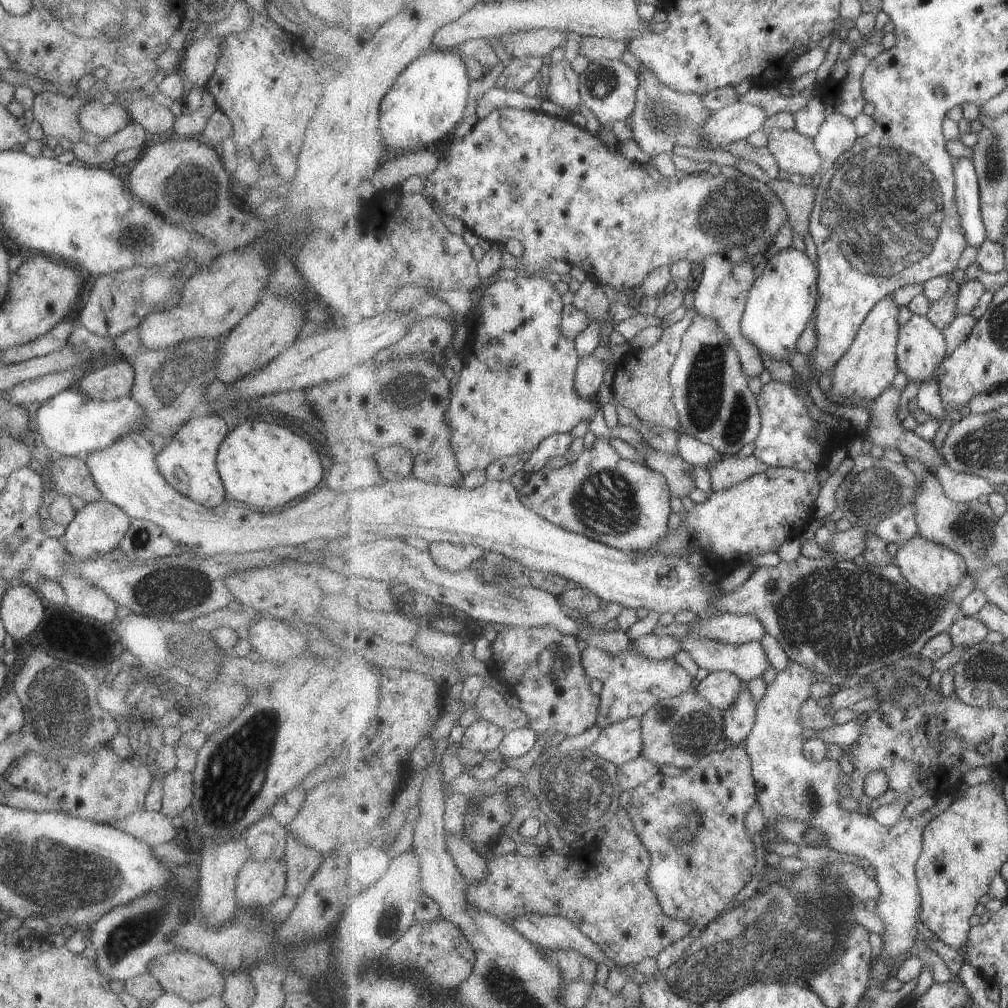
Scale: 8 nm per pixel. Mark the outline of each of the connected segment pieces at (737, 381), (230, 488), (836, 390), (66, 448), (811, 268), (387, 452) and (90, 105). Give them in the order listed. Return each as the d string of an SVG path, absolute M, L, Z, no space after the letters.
M697 313L693 324L684 334L681 350L670 372L674 405L680 414L680 432L713 446L724 456L736 455L743 446L754 442L762 430L762 412L758 395L753 394L749 388L749 379L742 365L740 354L730 343L726 330L723 330L715 319Z
M254 414L247 422L243 422L241 426L233 428L229 434L225 435L217 449L215 464L226 498L243 502L256 510L278 510L288 507L290 503L298 500L299 496L313 492L323 481L319 454L315 451L313 442L305 441L283 426L259 421Z
M894 293L879 301L867 315L854 344L843 355L833 370L830 392L827 399L838 405L860 405L863 400L879 398L888 386L894 384L898 370L898 340L900 337L899 307L894 301Z
M65 389L41 403L35 412L32 429L39 434L48 452L61 457L77 457L111 444L131 429L143 430L141 419L142 409L130 396L96 401L74 389Z
M797 248L783 249L766 261L762 275L757 278L750 290L750 300L742 320L744 335L760 350L760 353L769 355L769 359L789 362L789 354L797 352L797 340L801 338L801 334L805 332L805 328L815 317L816 306L819 302L819 277L820 266L818 263L813 262L805 252L801 252Z
M390 446L377 451L377 461L381 464L381 473L387 480L402 481L413 472L414 454L404 446Z
M89 100L79 109L78 121L85 132L105 138L125 128L131 118L117 103L104 105L99 101Z

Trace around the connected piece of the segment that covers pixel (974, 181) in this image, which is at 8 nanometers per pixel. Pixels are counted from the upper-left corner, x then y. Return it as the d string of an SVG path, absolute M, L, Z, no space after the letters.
M961 157L955 162L957 208L962 218L968 244L976 248L988 238L982 215L980 178L972 158Z

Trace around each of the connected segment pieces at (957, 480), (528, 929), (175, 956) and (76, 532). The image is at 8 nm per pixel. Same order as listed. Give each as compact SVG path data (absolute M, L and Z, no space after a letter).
M944 464L937 474L945 492L955 501L971 502L983 495L991 496L996 492L994 484L986 478L969 473L958 473Z
M525 913L511 925L539 947L573 949L595 959L597 963L605 960L606 954L600 944L593 942L571 919L559 915Z
M173 949L167 954L156 956L149 961L148 972L161 987L163 993L171 993L193 1004L208 996L220 996L224 989L224 974L205 957L189 951Z
M109 501L88 502L74 511L74 517L64 528L61 543L65 552L73 556L73 558L94 561L101 558L105 552L111 552L118 546L118 542L126 533L129 523L130 518L127 514Z

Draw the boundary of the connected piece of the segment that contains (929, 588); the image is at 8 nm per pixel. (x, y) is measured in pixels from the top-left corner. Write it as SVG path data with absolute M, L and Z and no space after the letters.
M920 534L903 543L895 556L895 564L899 565L903 576L915 588L930 597L943 597L945 593L959 586L962 576L969 572L966 558L962 554Z

